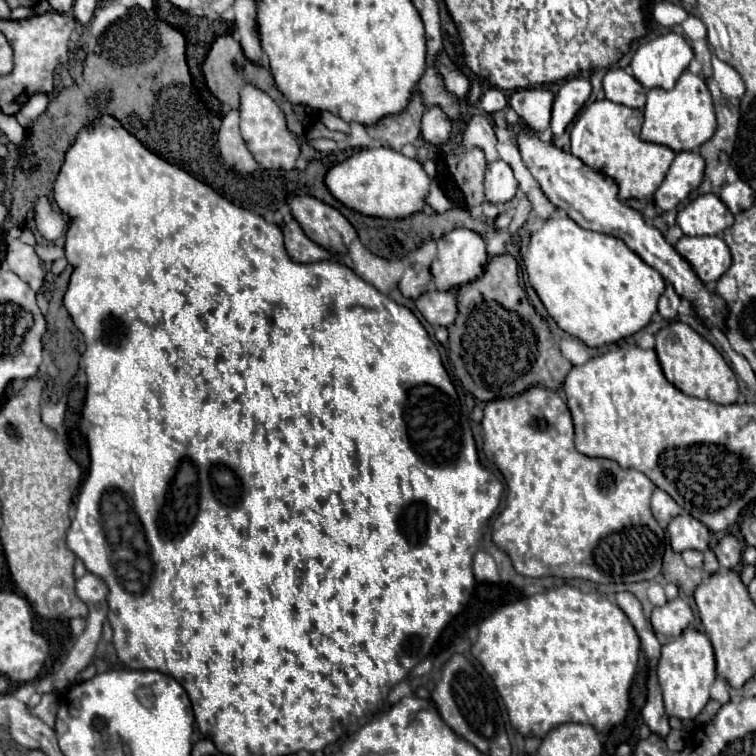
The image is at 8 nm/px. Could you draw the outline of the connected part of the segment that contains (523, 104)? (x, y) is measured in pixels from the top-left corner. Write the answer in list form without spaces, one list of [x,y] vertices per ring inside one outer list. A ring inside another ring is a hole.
[[[528,88],[518,90],[510,98],[510,108],[522,118],[522,122],[534,130],[542,132],[550,126],[550,112],[552,112],[554,94],[548,88]]]

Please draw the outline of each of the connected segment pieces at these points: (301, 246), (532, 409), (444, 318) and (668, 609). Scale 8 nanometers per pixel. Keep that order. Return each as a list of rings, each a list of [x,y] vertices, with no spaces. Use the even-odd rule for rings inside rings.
[[[296,220],[284,224],[282,232],[284,232],[286,250],[288,250],[292,260],[296,260],[296,262],[320,262],[320,260],[332,258],[332,252],[328,248],[322,248],[320,244],[314,244],[302,232],[302,228],[300,228],[300,224]]]
[[[534,386],[520,396],[486,402],[482,430],[484,452],[508,484],[506,508],[494,522],[492,538],[512,558],[518,574],[584,578],[596,584],[640,582],[660,574],[666,540],[664,530],[650,512],[652,480],[634,468],[620,468],[614,460],[580,454],[574,448],[570,410],[554,390]]]
[[[436,288],[426,290],[418,300],[416,308],[422,312],[422,316],[432,324],[432,326],[450,326],[456,318],[456,296],[446,290],[440,292]]]
[[[682,598],[668,600],[664,606],[656,606],[650,616],[652,628],[656,634],[666,638],[676,638],[694,622],[694,614],[690,606]]]

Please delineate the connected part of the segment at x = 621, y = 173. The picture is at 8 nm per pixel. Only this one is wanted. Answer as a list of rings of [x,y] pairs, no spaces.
[[[598,100],[586,106],[570,132],[570,153],[580,158],[586,166],[612,178],[620,188],[622,200],[648,200],[662,184],[676,152],[662,144],[650,144],[640,140],[642,112],[614,104],[610,100]]]

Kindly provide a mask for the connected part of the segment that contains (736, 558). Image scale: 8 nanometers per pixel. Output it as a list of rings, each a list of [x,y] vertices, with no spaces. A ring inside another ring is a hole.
[[[728,534],[718,542],[718,546],[714,548],[714,554],[724,570],[732,570],[732,568],[738,568],[740,560],[742,560],[742,548],[744,548],[744,542],[740,538]]]

